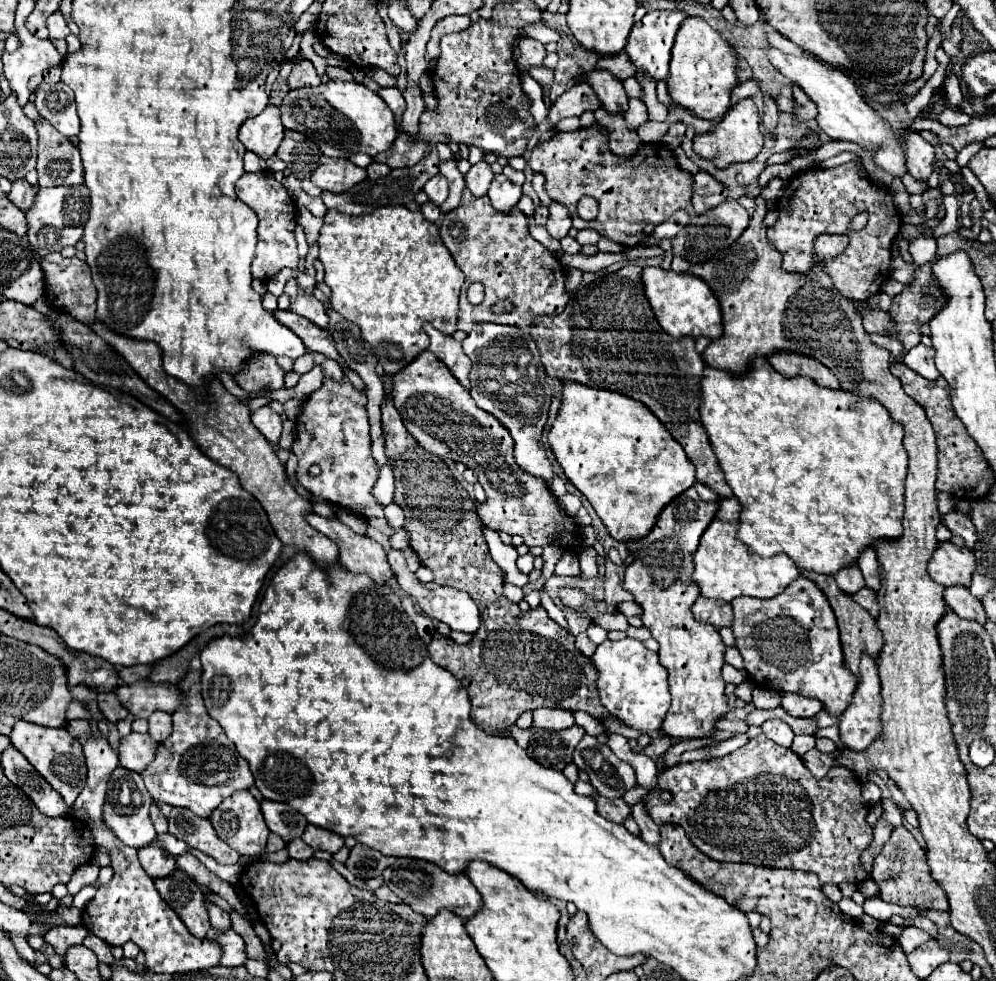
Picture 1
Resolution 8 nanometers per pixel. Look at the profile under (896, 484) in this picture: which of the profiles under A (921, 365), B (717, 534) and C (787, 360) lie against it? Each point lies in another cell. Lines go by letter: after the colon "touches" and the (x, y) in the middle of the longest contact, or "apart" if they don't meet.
A: apart
B: touches (751, 548)
C: touches (799, 374)

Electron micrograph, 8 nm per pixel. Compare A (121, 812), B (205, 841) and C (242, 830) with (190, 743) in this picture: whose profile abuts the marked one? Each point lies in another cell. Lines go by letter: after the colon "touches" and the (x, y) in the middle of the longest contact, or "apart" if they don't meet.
A: touches (146, 788)
B: touches (190, 811)
C: touches (226, 798)

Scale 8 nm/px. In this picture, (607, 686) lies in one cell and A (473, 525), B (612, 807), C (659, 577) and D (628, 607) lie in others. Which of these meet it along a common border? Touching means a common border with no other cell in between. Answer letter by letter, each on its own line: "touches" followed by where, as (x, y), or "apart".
A: touches (598, 694)
B: apart
C: touches (668, 689)
D: apart

